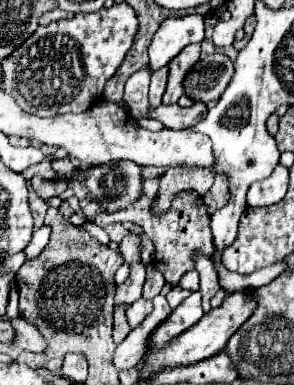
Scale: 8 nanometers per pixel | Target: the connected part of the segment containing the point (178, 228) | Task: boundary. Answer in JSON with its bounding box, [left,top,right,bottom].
[94,180,212,286]

